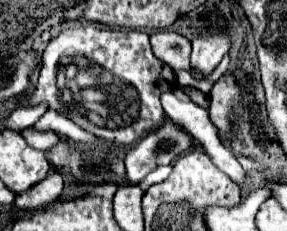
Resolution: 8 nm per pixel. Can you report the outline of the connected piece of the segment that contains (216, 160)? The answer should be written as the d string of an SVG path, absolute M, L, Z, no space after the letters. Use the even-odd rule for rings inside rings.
M173 88L171 92L165 92L163 98L161 98L161 102L163 102L163 110L165 110L167 118L171 118L175 124L179 124L179 128L185 128L185 132L191 134L191 138L203 148L203 152L207 152L207 156L211 158L211 162L213 162L223 174L227 174L235 184L245 186L245 180L247 180L247 178L245 178L245 170L243 170L243 166L239 164L239 160L235 158L235 154L233 154L227 146L223 146L223 142L219 140L217 126L211 122L209 112L207 112L205 108L201 108L199 104L195 104L185 92L181 92L181 88Z

